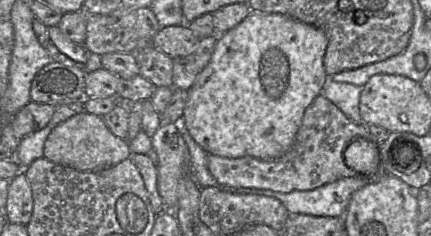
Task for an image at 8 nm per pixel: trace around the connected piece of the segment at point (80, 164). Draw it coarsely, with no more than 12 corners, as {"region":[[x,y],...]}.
{"region":[[82,111],[57,125],[44,158],[100,171],[131,157],[126,139]]}

